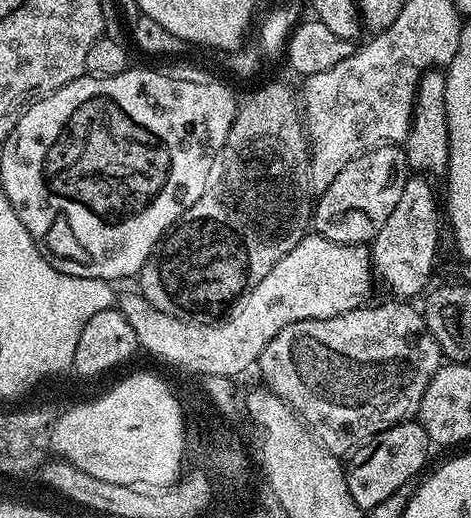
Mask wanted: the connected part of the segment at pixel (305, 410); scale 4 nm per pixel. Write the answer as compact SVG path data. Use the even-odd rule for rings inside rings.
M388 299L385 305L371 305L354 311L346 311L342 315L334 315L330 319L306 319L302 323L290 323L290 327L282 327L282 331L278 331L278 335L274 335L274 339L270 339L270 343L266 343L258 362L258 370L260 369L261 375L264 376L263 384L272 392L277 393L295 411L296 416L308 426L308 430L330 452L337 455L351 454L361 445L367 443L371 437L377 437L379 433L394 427L398 423L413 420L420 412L422 395L426 395L426 387L430 383L430 379L434 379L434 375L440 370L442 364L442 354L438 343L426 327L423 312L417 306L416 309L412 306L415 304L405 303L400 299ZM359 393L365 393L364 401L368 405L352 405L352 397L358 396Z

